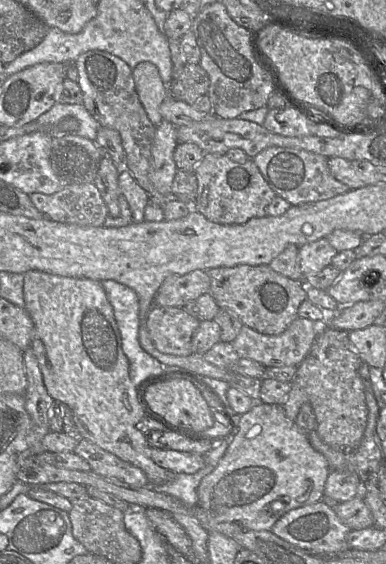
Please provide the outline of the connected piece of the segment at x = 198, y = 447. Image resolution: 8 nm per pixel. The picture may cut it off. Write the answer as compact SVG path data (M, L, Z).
M151 429L144 433L144 435L150 448L206 455L214 447L208 440L196 441L168 430L157 431Z

